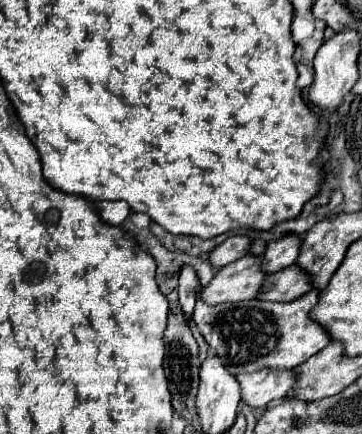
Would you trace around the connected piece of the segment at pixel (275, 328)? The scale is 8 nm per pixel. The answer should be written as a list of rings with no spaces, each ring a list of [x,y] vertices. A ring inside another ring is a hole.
[[[316,289],[290,303],[252,299],[224,305],[206,305],[198,297],[192,319],[210,347],[210,353],[218,355],[232,375],[260,371],[262,367],[294,369],[330,343],[330,335],[308,317],[308,311],[316,305],[316,301]]]

